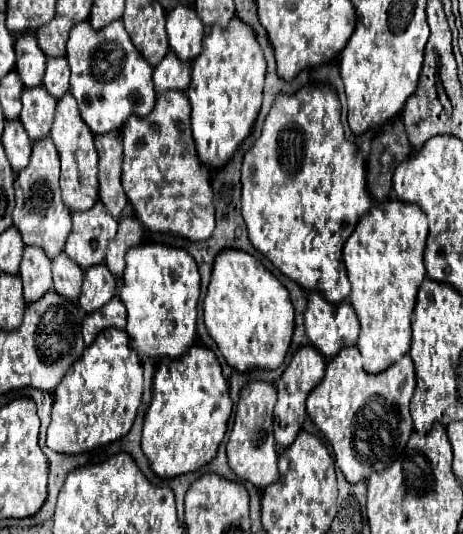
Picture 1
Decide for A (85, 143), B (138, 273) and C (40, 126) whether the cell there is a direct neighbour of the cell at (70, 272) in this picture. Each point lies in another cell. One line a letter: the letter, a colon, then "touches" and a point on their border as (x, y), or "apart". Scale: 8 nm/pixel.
A: apart
B: apart
C: apart

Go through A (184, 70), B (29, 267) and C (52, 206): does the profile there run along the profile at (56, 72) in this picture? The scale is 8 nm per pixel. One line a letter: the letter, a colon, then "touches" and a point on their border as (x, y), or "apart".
A: apart
B: apart
C: apart

